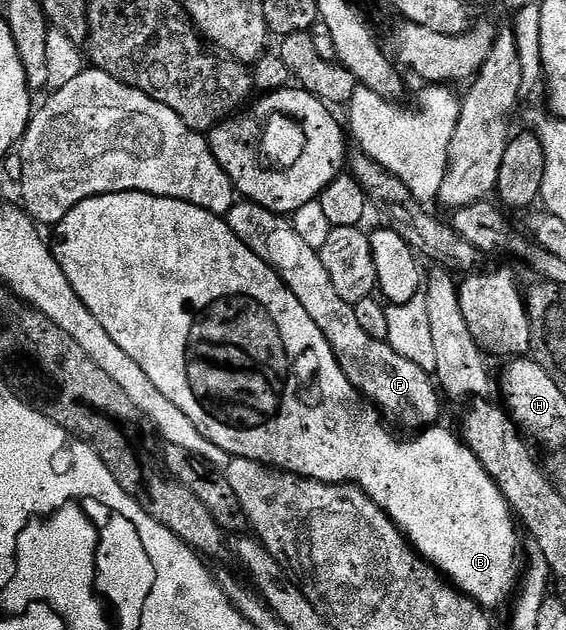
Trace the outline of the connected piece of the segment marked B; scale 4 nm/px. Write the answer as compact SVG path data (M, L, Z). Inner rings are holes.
M116 192L101 194L76 204L76 208L72 208L72 212L68 212L68 216L64 216L64 220L60 220L57 226L53 227L52 234L54 234L54 242L52 238L54 262L63 270L69 289L78 297L78 300L83 302L93 321L99 327L102 325L102 330L106 333L103 335L117 344L135 364L142 368L148 379L152 380L152 384L172 404L180 408L212 444L218 445L224 452L235 458L261 462L263 466L277 468L287 474L311 478L313 482L357 486L374 501L382 513L387 514L390 521L404 535L405 541L435 570L445 575L465 597L472 599L490 612L494 612L497 606L504 605L506 601L509 603L515 597L516 587L520 581L518 534L514 531L516 518L506 502L506 497L498 491L498 485L488 476L488 472L482 467L478 457L455 431L454 435L452 431L445 430L442 424L435 424L413 436L406 436L410 438L398 439L389 425L381 426L381 422L384 422L383 415L371 408L361 391L358 391L348 380L342 368L318 370L318 360L326 354L326 346L322 340L306 340L306 338L312 338L308 334L308 329L313 327L313 322L301 310L298 302L288 300L288 291L279 275L235 236L225 217L208 212L184 200L144 192Z

